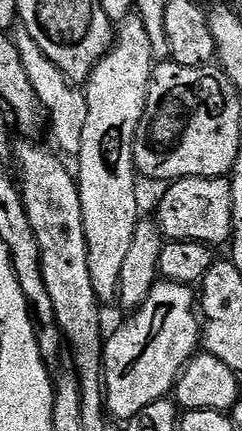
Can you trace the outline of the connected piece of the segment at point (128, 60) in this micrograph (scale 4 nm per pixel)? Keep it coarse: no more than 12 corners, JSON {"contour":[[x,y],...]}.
{"contour":[[120,23],[83,86],[75,177],[91,284],[118,297],[139,219],[133,141],[155,61]]}

